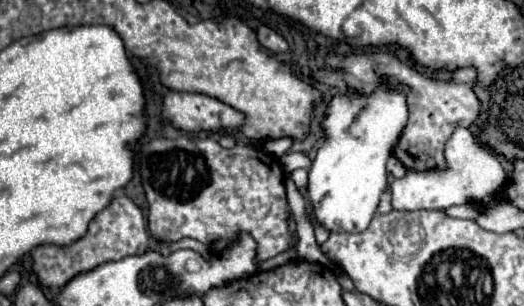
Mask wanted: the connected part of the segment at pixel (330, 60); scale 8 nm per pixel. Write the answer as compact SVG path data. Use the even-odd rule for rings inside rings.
M371 50L361 54L347 54L347 56L325 56L325 64L331 68L341 68L361 82L379 82L381 74L391 76L391 82L401 82L405 88L411 88L407 92L407 104L409 104L409 122L401 134L401 140L395 148L395 156L399 162L409 170L429 170L429 168L443 168L443 146L447 138L451 136L451 130L457 126L469 128L471 122L479 118L481 102L477 100L475 92L469 84L455 82L451 78L435 80L427 78L425 74L417 72L415 68L403 64L397 56L385 50Z

